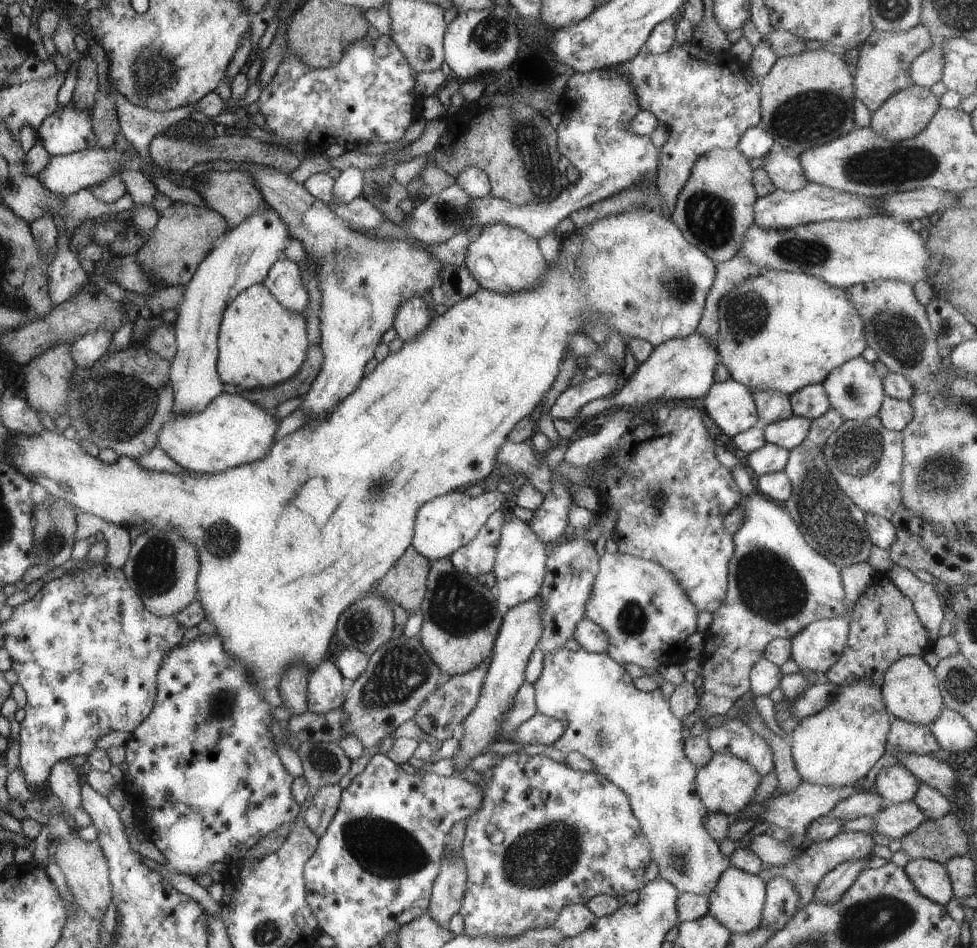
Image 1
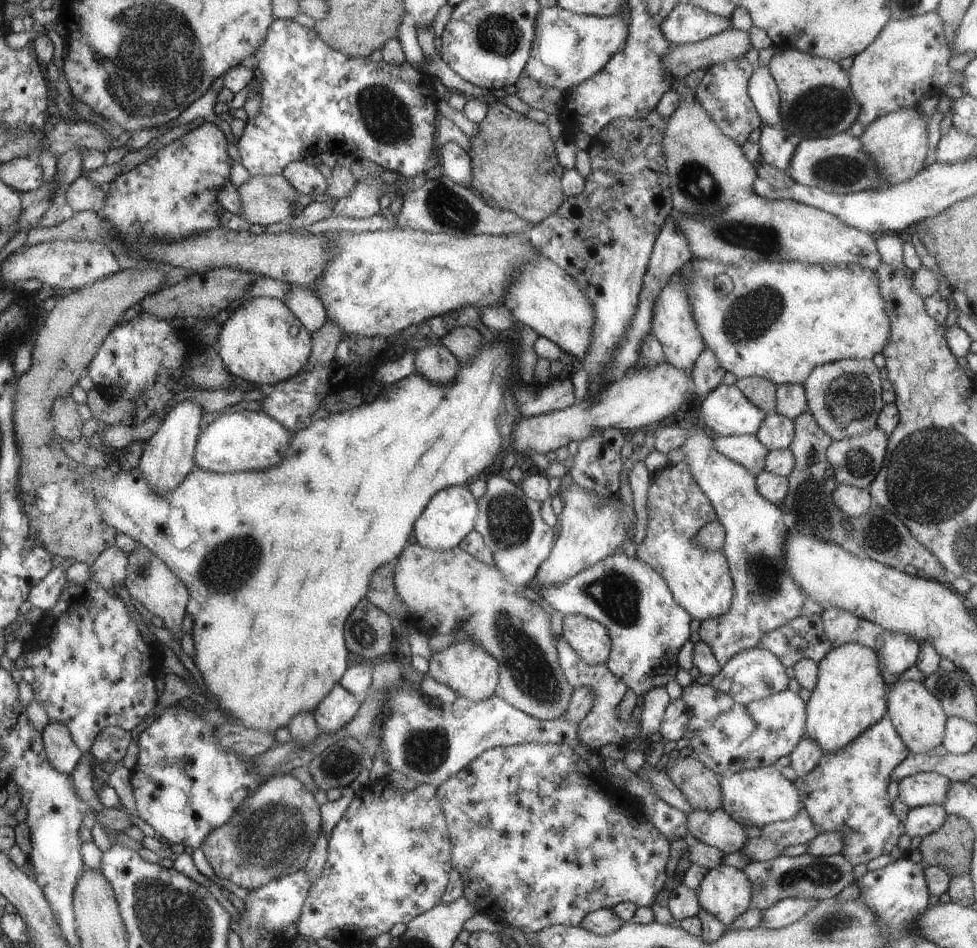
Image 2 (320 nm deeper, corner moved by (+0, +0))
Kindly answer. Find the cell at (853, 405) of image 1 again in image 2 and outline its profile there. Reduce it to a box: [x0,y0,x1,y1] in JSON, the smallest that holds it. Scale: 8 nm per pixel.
[803,359,885,441]

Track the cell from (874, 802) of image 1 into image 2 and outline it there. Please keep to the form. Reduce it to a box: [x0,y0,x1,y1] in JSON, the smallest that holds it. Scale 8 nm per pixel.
[760,808,820,847]

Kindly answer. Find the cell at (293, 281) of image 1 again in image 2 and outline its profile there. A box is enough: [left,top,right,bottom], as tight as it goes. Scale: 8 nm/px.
[285,285,328,332]

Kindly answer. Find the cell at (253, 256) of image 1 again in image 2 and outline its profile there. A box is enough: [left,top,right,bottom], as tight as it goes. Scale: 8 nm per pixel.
[138,401,204,492]

